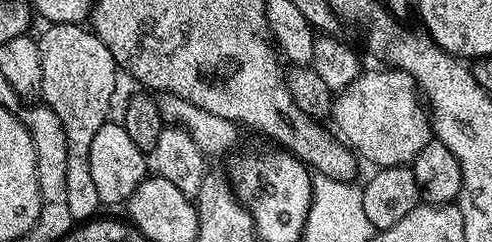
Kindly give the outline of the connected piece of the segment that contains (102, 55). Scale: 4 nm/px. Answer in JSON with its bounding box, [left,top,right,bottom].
[40,24,120,222]

